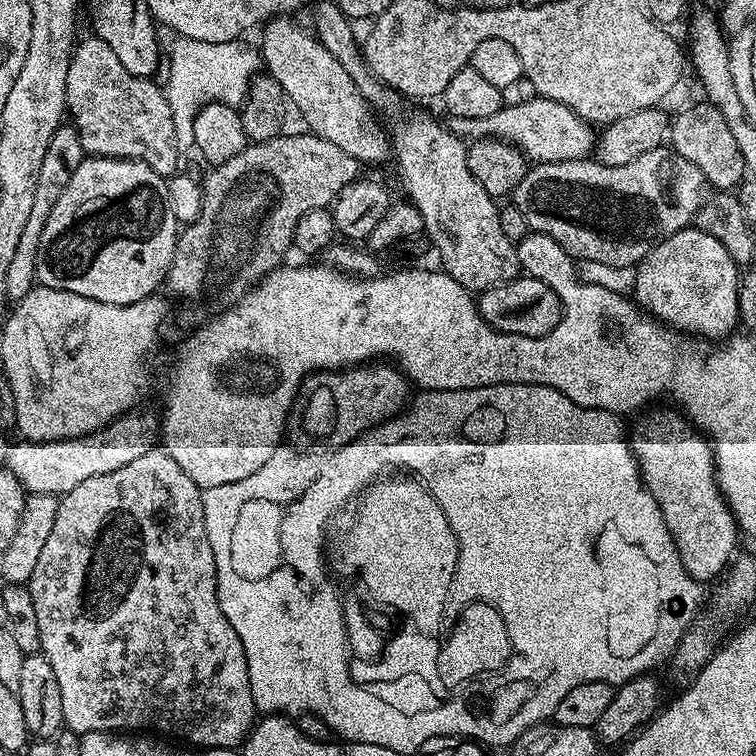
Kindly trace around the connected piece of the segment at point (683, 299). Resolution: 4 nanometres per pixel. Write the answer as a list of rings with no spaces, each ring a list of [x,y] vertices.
[[[695,226],[686,227],[654,246],[635,270],[634,299],[652,319],[681,334],[695,334],[712,342],[737,331],[742,272],[714,235]]]

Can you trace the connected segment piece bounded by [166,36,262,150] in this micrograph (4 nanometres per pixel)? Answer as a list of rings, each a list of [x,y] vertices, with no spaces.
[[[176,36],[172,49],[166,52],[168,84],[166,95],[170,114],[174,118],[177,149],[191,149],[194,138],[194,118],[207,104],[225,104],[239,109],[248,97],[252,79],[261,71],[260,53],[255,47],[244,44],[243,39],[230,42],[198,42],[194,38]]]

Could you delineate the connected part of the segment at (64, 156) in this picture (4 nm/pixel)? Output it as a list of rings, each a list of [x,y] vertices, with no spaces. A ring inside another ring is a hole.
[[[62,124],[55,130],[50,145],[46,148],[46,155],[42,158],[41,169],[38,170],[38,181],[34,190],[33,208],[30,209],[29,218],[25,223],[25,229],[21,233],[21,241],[18,242],[17,253],[14,254],[7,274],[7,292],[9,299],[19,300],[26,294],[32,292],[36,284],[37,252],[38,244],[41,242],[42,230],[45,229],[47,218],[54,203],[58,202],[66,183],[74,174],[86,153],[77,136],[77,132],[70,124]]]

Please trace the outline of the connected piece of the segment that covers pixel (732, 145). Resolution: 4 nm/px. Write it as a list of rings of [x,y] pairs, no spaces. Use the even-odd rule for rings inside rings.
[[[701,102],[692,104],[685,112],[680,112],[670,124],[670,147],[673,152],[682,154],[686,162],[694,162],[702,170],[705,181],[716,190],[732,190],[745,179],[746,171],[742,153],[730,134],[722,114],[712,104]],[[672,140],[672,141],[671,141]]]

